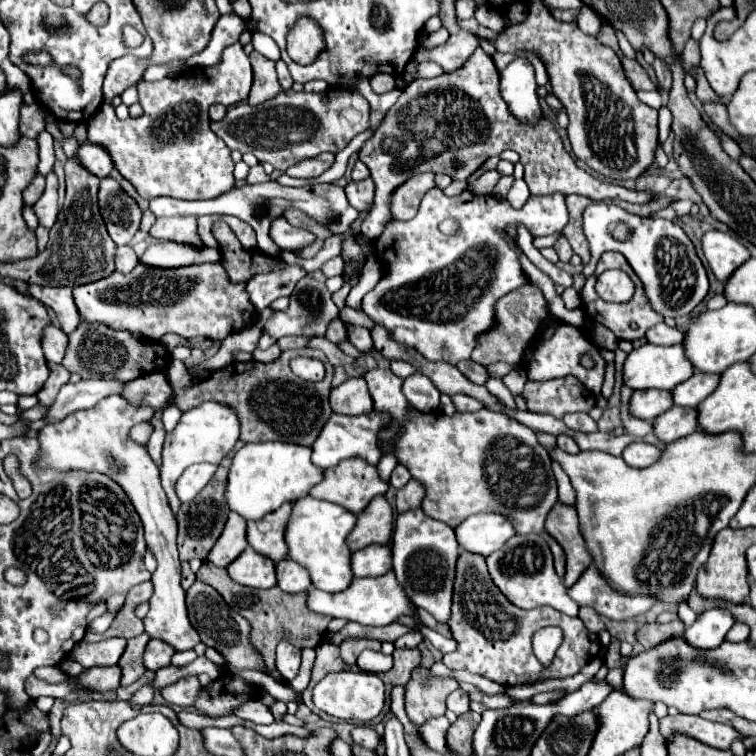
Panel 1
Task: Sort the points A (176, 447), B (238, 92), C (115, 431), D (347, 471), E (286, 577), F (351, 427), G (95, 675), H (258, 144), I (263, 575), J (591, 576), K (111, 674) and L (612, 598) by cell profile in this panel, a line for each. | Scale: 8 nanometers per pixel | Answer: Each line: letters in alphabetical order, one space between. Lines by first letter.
A
B
C
D
E
F
G K
H
I
J L

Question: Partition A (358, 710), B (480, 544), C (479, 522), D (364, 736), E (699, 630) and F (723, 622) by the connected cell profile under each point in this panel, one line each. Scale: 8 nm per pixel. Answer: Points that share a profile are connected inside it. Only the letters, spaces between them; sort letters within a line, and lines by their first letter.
A
B C
D
E F

